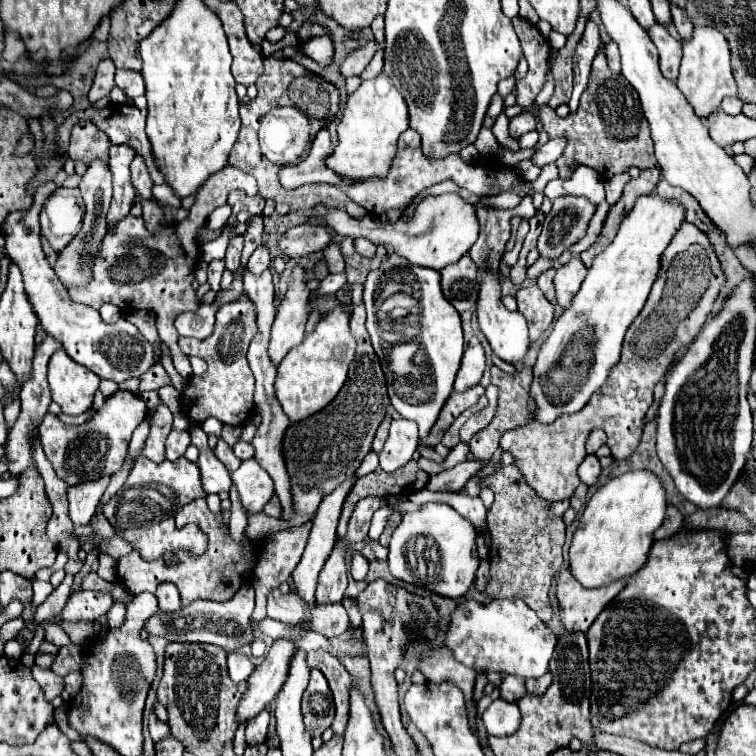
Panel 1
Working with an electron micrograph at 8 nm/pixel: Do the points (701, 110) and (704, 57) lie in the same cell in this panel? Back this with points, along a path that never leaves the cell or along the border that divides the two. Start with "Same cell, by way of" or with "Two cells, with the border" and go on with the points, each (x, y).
Same cell, by way of (704, 84)

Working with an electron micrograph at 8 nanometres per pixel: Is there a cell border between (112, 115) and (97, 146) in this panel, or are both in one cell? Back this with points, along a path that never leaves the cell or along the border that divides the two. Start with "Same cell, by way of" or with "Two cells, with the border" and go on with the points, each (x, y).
Two cells, with the border (66, 153), (72, 127), (82, 121), (95, 122), (98, 129), (106, 133), (111, 144)

